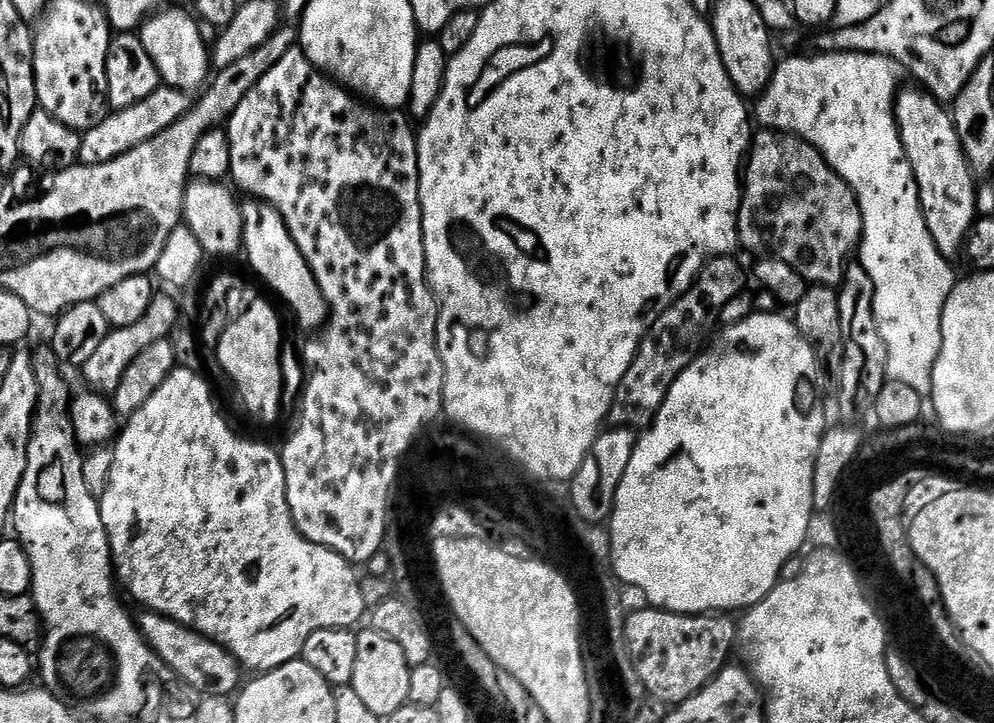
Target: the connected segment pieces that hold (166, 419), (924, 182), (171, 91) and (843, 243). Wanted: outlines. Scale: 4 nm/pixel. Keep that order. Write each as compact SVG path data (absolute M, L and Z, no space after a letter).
M177 366L170 378L166 378L166 382L162 382L161 388L154 393L154 398L150 398L150 402L146 402L146 406L142 406L138 414L127 417L125 424L128 425L125 428L123 425L115 441L117 444L114 444L109 484L104 496L99 499L102 522L106 526L106 534L112 547L114 572L123 591L125 588L141 604L141 609L170 618L182 626L194 629L206 639L213 640L218 646L225 648L247 671L249 668L252 674L273 672L278 666L297 659L303 653L306 638L310 638L310 634L335 628L355 629L356 623L366 616L364 585L361 577L356 577L357 569L352 563L334 550L310 542L300 533L298 526L294 526L294 518L290 514L286 498L286 474L280 461L280 452L268 444L255 444L252 440L243 440L236 436L235 430L216 409L216 400L200 374L199 371Z
M916 90L920 92L904 92L901 91L896 97L896 125L900 127L900 141L902 146L906 150L908 155L908 161L910 166L914 170L914 178L918 182L918 190L920 191L920 205L924 211L924 217L926 218L926 226L930 226L930 234L934 238L934 242L938 246L938 250L942 255L955 258L956 255L963 253L966 248L966 241L968 239L968 233L971 232L973 224L976 223L978 219L976 210L976 196L977 196L977 181L974 179L974 173L972 166L967 160L966 154L963 152L963 147L960 145L958 130L955 129L955 122L952 119L952 113L941 101L937 100L935 96L932 95L931 91L928 90Z
M161 86L158 90L154 90L154 94L150 94L150 98L146 98L134 106L109 111L108 117L102 122L98 122L98 126L83 133L80 142L79 163L89 164L93 168L142 146L142 142L150 142L150 138L162 134L162 130L174 126L174 122L182 119L192 108L193 103L193 97L189 93L177 88Z
M760 130L751 141L746 171L742 176L738 230L739 247L753 252L753 257L781 260L794 266L809 285L839 289L850 263L848 255L859 249L864 223L854 190L829 166L814 145L795 134Z

